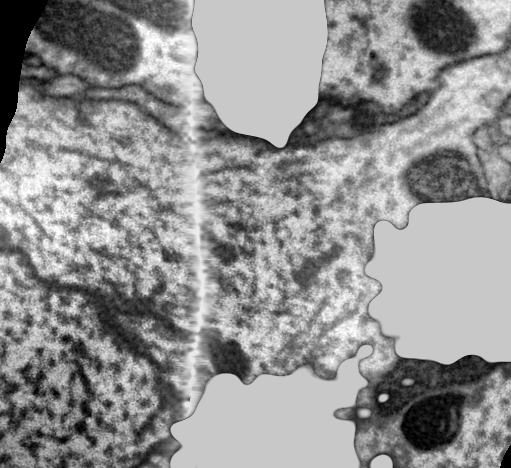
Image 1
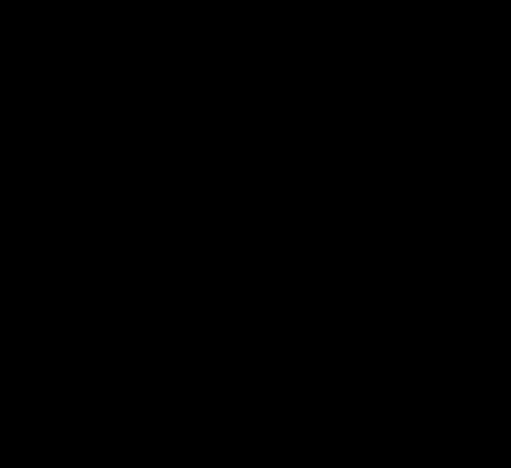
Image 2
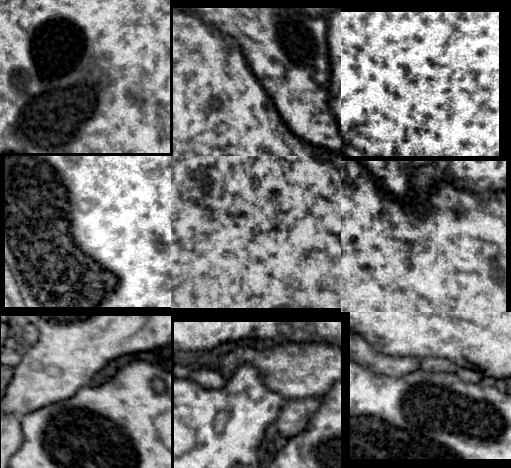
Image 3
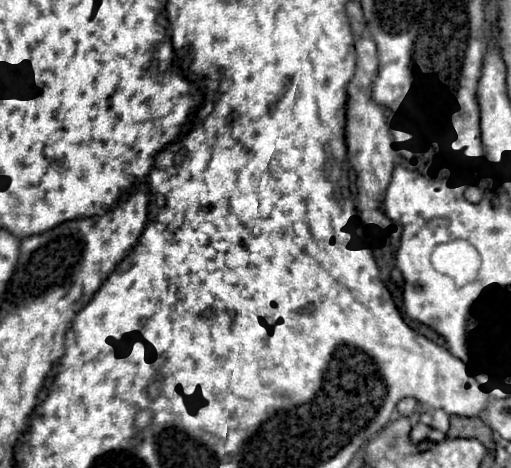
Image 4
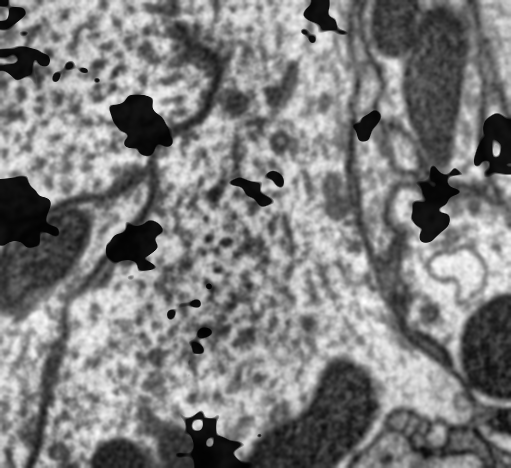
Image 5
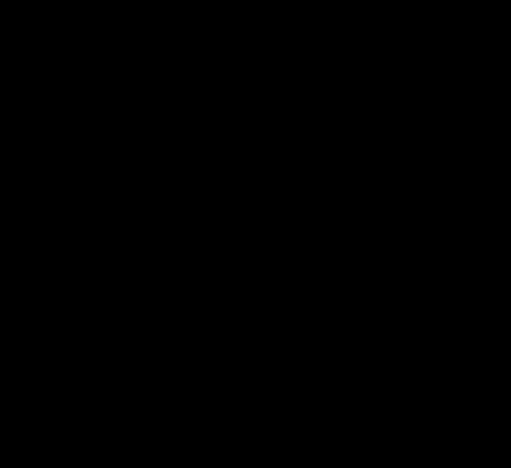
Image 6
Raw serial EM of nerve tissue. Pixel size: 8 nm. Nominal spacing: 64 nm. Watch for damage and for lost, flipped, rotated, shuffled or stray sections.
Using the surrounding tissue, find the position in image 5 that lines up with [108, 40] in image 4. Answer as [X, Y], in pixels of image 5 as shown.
[109, 26]

